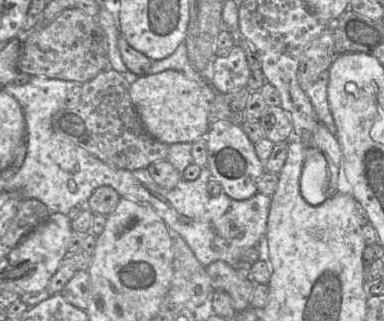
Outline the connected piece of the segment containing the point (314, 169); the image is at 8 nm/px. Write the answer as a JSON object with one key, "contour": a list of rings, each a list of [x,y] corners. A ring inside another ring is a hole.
{"contour":[[[317,153],[308,159],[300,177],[300,193],[311,206],[318,206],[327,198],[328,188],[327,162],[322,153]]]}

